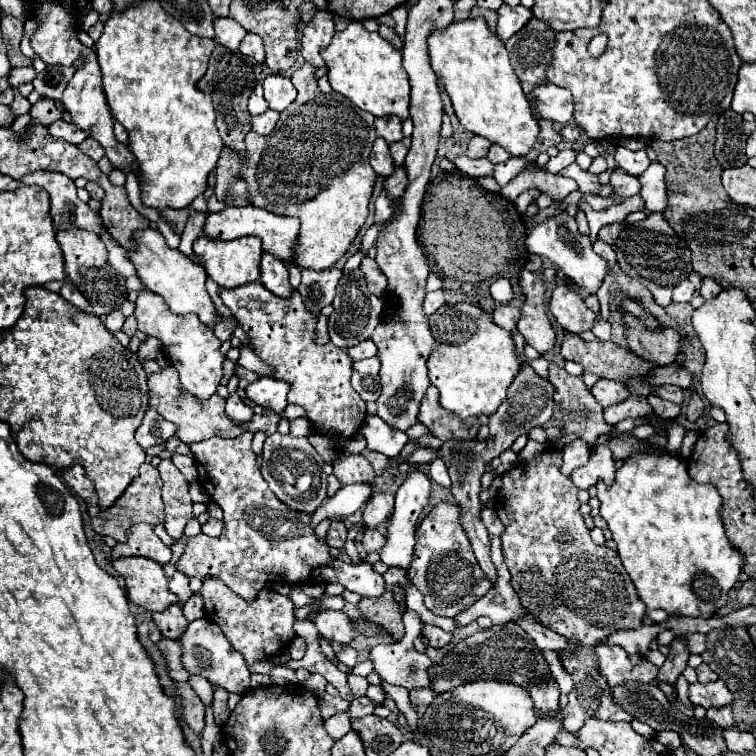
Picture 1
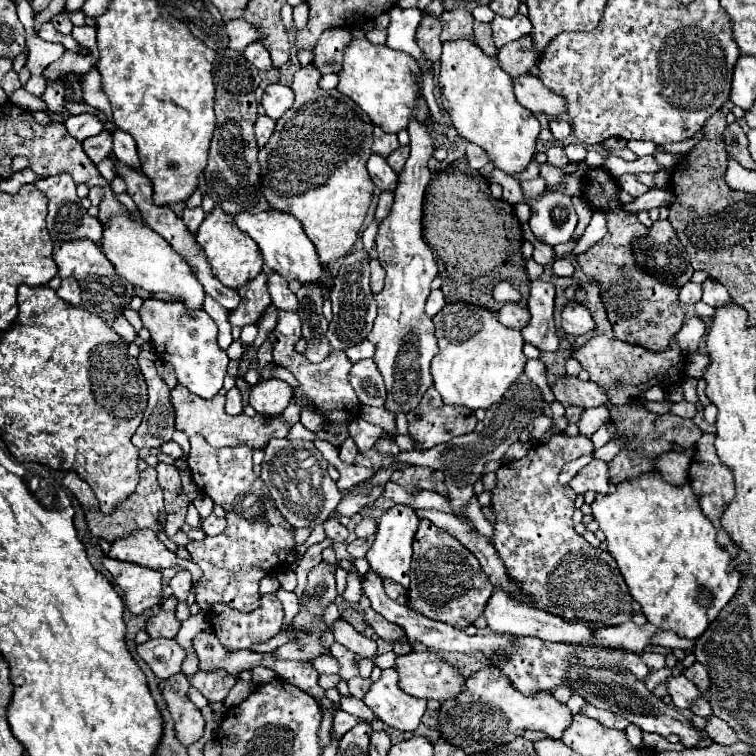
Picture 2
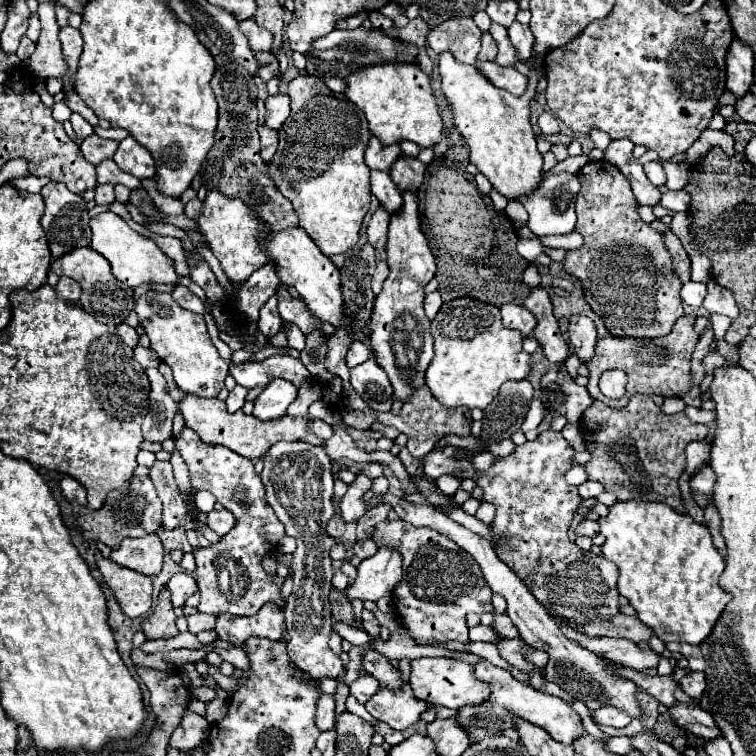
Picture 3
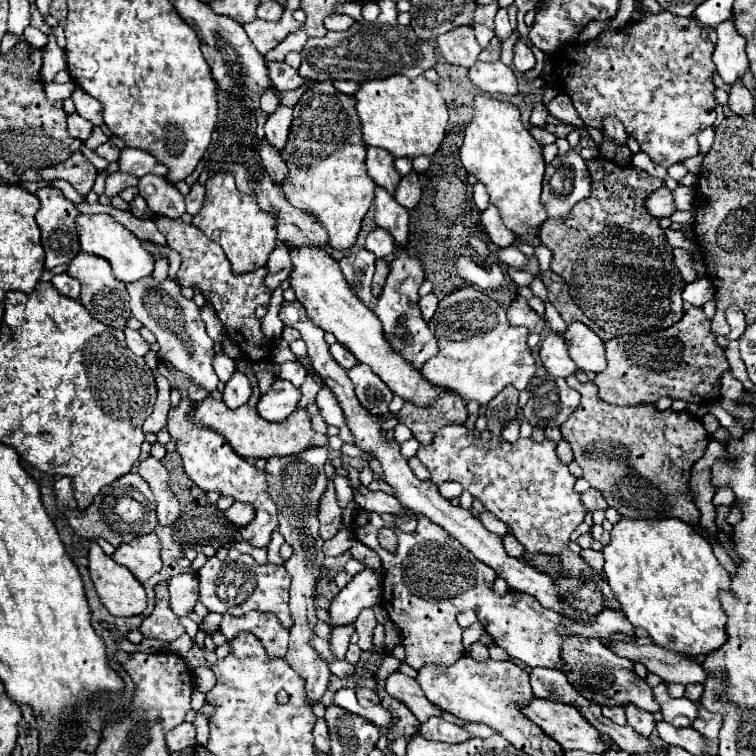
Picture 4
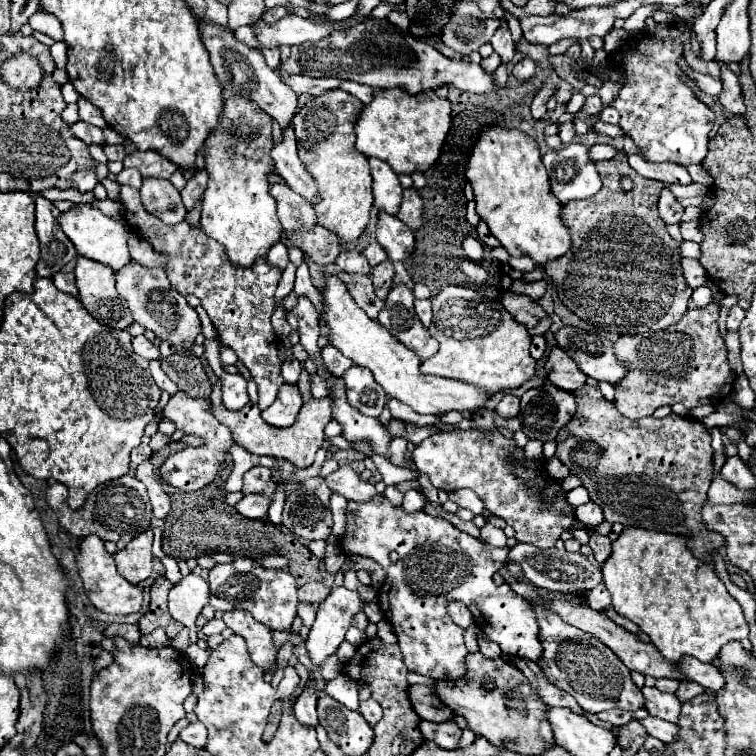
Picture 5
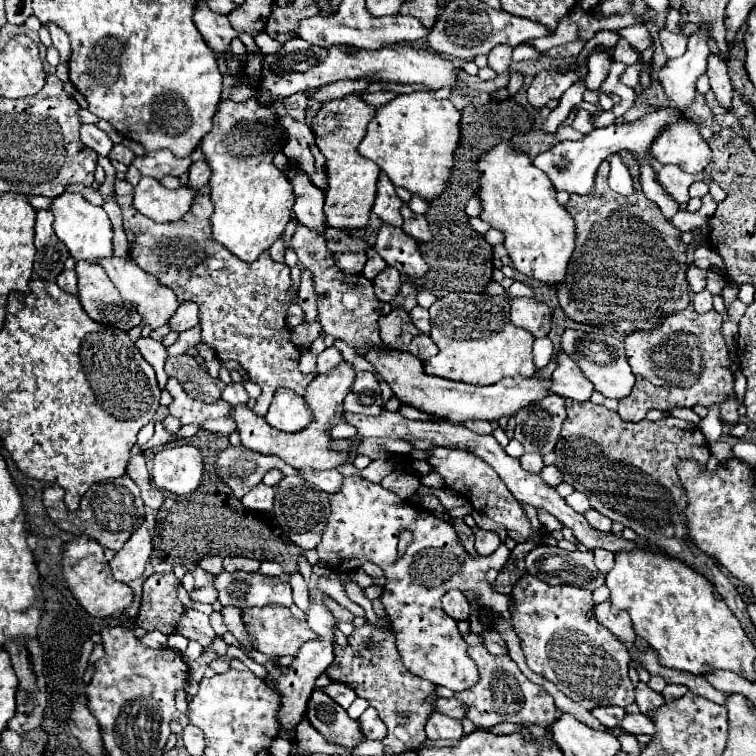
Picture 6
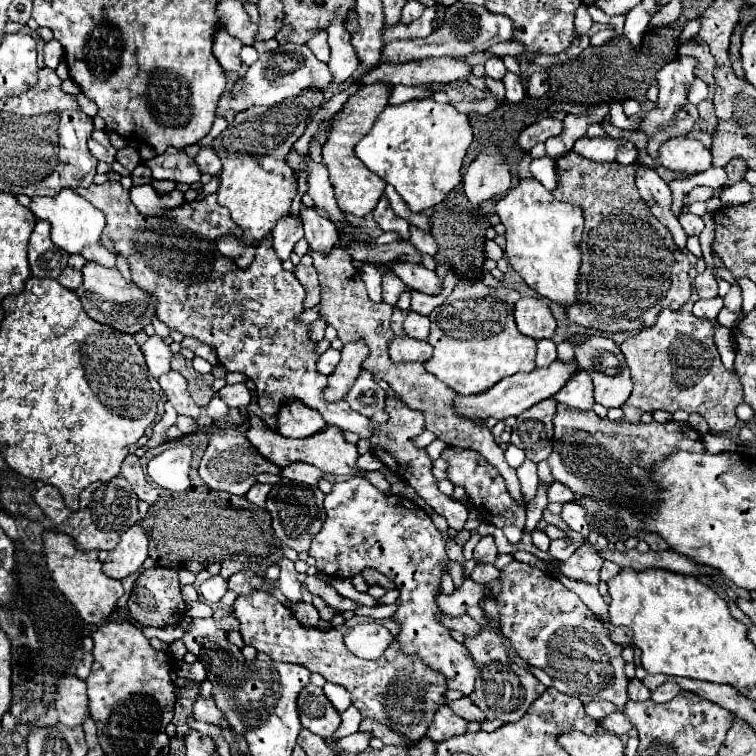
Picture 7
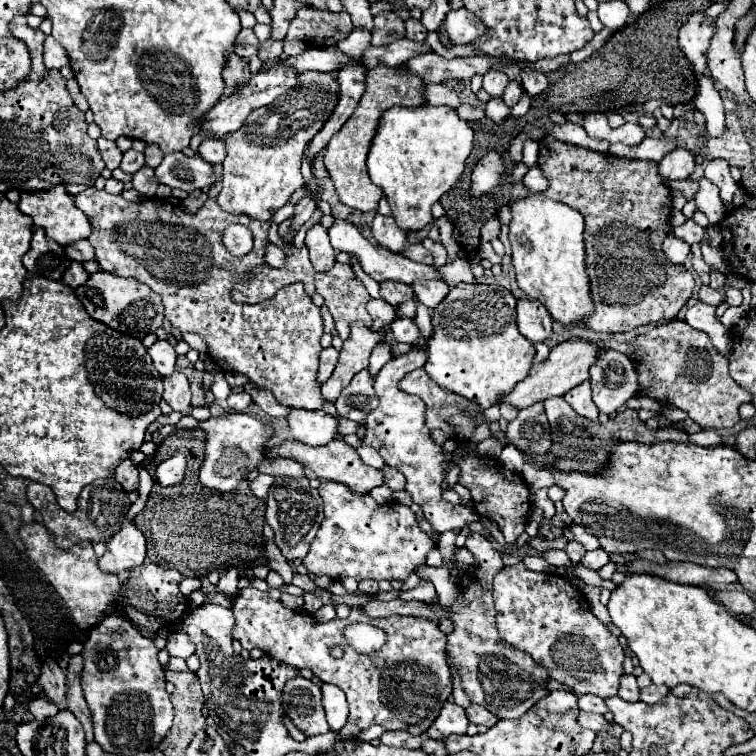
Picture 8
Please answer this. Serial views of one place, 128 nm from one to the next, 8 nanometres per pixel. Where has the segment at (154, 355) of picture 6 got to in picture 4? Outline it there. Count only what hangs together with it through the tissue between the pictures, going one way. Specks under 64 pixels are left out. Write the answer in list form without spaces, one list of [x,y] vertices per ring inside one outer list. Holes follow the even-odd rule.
[[[124,328],[124,334],[126,334],[126,344],[128,344],[128,348],[130,348],[136,356],[146,356],[146,352],[150,350],[150,344],[148,344],[136,330]]]

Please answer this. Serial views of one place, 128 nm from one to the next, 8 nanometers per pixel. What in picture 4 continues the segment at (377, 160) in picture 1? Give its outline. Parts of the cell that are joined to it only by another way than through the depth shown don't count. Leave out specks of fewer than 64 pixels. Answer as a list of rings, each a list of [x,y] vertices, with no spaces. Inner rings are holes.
[[[376,186],[374,206],[376,224],[394,236],[396,246],[404,246],[408,240],[408,210],[400,208],[400,204],[396,204],[396,198],[390,192],[384,192],[380,186]]]

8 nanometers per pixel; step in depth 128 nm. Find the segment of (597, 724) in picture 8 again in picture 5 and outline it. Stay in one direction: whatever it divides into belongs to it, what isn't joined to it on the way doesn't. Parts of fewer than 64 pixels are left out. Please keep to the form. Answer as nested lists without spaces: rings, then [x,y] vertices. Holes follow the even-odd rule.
[[[648,716],[648,718],[640,720],[640,722],[642,722],[642,726],[646,728],[646,732],[650,736],[654,736],[654,738],[666,742],[666,744],[672,744],[672,742],[678,740],[680,726],[676,726],[672,722],[666,722],[666,720],[660,720],[660,718],[652,718],[652,716]]]

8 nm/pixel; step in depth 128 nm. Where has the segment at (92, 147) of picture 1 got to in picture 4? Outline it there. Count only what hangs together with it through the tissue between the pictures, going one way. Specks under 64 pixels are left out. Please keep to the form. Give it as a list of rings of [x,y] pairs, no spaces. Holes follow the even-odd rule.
[[[106,142],[106,144],[100,144],[96,150],[94,150],[100,158],[104,158],[106,162],[114,162],[114,160],[118,160],[118,156],[120,156],[120,150],[112,144],[112,142]]]

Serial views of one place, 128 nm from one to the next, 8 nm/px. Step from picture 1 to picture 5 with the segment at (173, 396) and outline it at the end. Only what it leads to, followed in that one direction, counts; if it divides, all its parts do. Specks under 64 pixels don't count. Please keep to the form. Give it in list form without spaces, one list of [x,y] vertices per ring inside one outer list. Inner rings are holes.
[[[220,386],[212,390],[210,402],[212,402],[210,412],[218,418],[220,424],[230,428],[234,442],[238,446],[246,448],[254,456],[284,458],[284,460],[296,464],[298,468],[308,468],[314,462],[314,454],[324,444],[324,426],[332,420],[332,400],[330,400],[330,396],[326,396],[324,400],[312,400],[312,402],[304,404],[298,418],[296,418],[296,424],[292,424],[290,428],[272,428],[270,424],[266,424],[262,420],[261,411],[256,402],[254,404],[250,402],[248,406],[244,406],[242,410],[236,410],[236,412],[224,408],[222,398],[220,398]]]

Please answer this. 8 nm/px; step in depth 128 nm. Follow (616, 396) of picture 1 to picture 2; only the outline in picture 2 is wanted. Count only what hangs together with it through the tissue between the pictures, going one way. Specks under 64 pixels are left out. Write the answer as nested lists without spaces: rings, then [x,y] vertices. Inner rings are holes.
[[[562,376],[552,384],[552,392],[556,400],[560,400],[564,406],[582,406],[582,408],[592,408],[592,406],[602,406],[608,404],[608,396],[604,396],[604,388],[600,390],[600,384],[582,382],[574,376]]]

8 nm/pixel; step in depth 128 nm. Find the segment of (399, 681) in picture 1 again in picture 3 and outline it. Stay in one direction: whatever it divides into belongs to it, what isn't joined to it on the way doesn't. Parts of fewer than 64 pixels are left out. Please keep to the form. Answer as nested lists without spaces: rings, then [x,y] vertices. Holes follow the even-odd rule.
[[[418,658],[412,660],[410,666],[412,666],[410,684],[418,700],[458,710],[466,704],[478,704],[488,698],[488,684],[482,684],[474,676],[474,668],[466,662],[452,660],[452,658]]]

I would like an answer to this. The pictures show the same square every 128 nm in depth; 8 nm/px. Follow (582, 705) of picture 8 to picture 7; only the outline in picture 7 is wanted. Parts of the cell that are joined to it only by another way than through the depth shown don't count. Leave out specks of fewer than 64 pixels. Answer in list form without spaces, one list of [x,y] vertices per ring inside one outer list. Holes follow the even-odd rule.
[[[590,702],[590,704],[584,704],[584,708],[586,708],[586,714],[590,718],[594,718],[596,722],[604,720],[604,716],[608,716],[608,714],[618,710],[614,704],[608,704],[608,702]]]

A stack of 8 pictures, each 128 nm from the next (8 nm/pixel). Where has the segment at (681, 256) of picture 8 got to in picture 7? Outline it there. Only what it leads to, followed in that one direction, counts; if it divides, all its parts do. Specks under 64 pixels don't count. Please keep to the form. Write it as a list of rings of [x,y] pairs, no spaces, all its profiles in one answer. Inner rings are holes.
[[[636,162],[636,188],[640,192],[640,196],[648,202],[652,214],[672,232],[674,242],[678,248],[686,248],[686,232],[680,228],[678,218],[672,212],[672,192],[668,188],[668,184],[656,174],[654,168]]]

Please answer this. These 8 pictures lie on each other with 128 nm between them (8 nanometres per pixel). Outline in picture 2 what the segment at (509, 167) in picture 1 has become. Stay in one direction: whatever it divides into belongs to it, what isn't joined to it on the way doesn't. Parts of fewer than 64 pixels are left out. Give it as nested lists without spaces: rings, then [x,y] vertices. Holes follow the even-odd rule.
[[[568,144],[564,151],[570,162],[580,162],[586,158],[586,148],[582,144]],[[532,160],[532,162],[528,164],[526,172],[522,172],[522,174],[516,174],[514,178],[516,178],[518,182],[524,182],[524,180],[534,180],[534,178],[538,178],[538,174],[540,174],[540,164],[538,164],[536,160]]]

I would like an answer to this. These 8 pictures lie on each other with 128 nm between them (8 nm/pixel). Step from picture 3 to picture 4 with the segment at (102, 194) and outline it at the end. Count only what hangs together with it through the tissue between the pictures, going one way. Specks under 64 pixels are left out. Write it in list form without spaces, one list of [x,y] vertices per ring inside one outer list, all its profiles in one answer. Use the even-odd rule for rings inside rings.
[[[114,172],[114,174],[110,174],[110,176],[106,178],[106,190],[104,190],[104,194],[106,194],[108,198],[114,198],[114,196],[118,196],[124,188],[136,186],[136,184],[138,184],[138,178],[134,178],[132,174]]]

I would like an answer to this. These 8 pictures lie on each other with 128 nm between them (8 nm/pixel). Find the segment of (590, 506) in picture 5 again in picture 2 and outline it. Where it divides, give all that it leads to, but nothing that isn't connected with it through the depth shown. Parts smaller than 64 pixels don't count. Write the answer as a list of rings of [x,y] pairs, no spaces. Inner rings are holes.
[[[594,458],[588,466],[584,466],[572,480],[570,486],[574,488],[576,494],[586,494],[586,492],[608,492],[610,490],[610,480],[608,480],[608,462]]]

